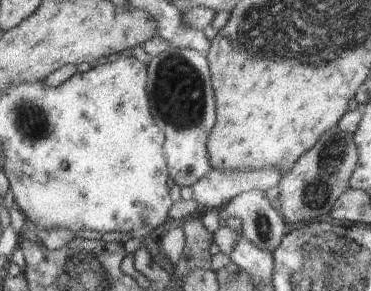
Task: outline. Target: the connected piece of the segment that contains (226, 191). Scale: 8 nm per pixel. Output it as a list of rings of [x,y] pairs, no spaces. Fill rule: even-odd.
[[[277,167],[263,170],[219,171],[214,169],[193,186],[193,200],[201,210],[222,209],[241,193],[267,191],[279,185],[283,173]]]

